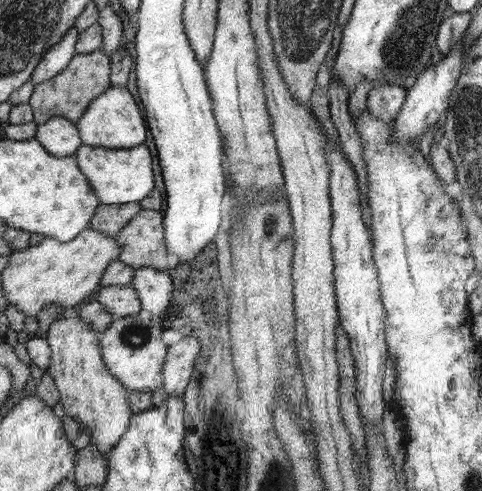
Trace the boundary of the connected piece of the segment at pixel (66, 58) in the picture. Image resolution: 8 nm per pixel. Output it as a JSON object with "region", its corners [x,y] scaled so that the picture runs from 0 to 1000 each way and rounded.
{"region":[[[151,55],[133,71],[122,90],[104,100],[104,104],[89,116],[83,132],[73,141],[64,163],[79,171],[98,165],[108,157],[122,153],[141,136],[149,124],[149,116],[158,108],[158,92],[164,84],[166,61]]]}

